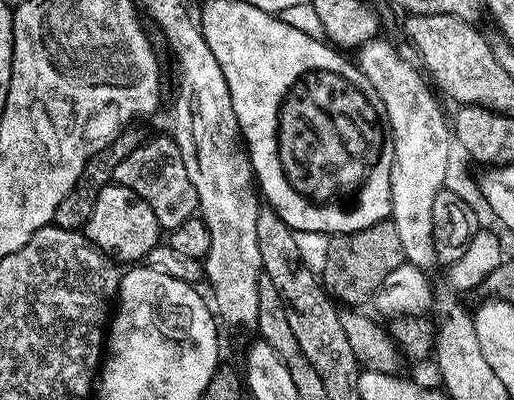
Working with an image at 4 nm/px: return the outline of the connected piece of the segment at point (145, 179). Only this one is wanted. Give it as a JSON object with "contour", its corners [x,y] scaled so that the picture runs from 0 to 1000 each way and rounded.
{"contour":[[[323,350],[309,375],[302,375],[290,355],[278,353],[267,383],[249,390],[232,410],[222,425],[220,453],[272,488],[288,490],[290,510],[307,540],[313,573],[329,580],[350,570],[358,550],[379,543],[385,493],[370,458],[362,453],[362,425],[354,418],[346,363],[335,350]]]}

